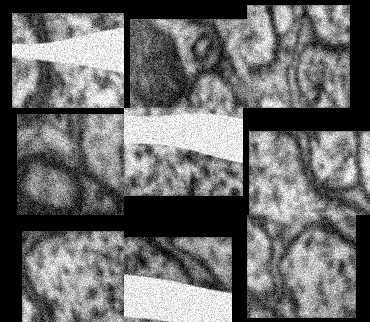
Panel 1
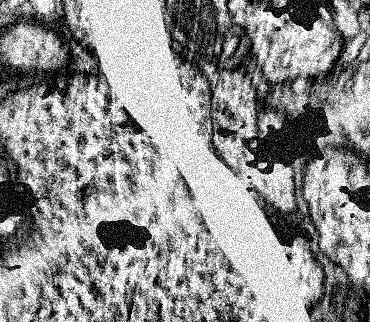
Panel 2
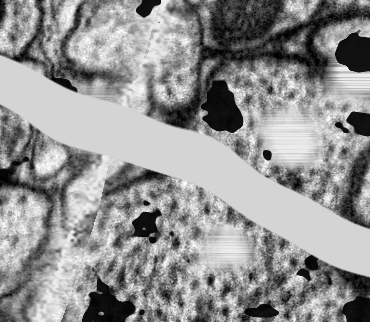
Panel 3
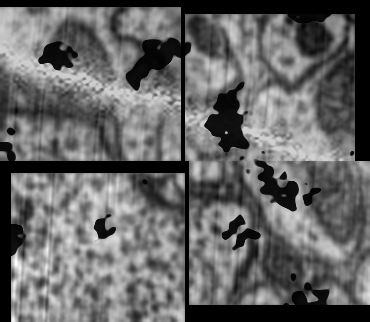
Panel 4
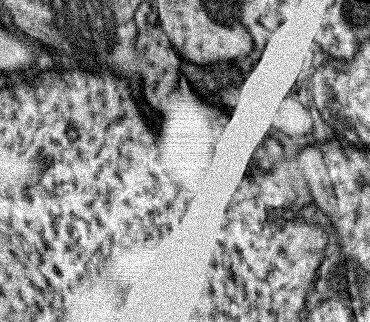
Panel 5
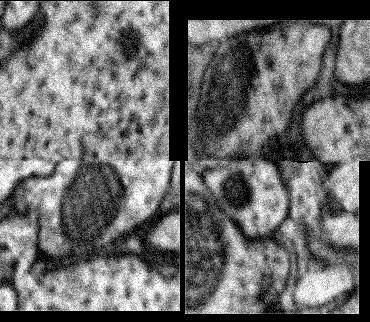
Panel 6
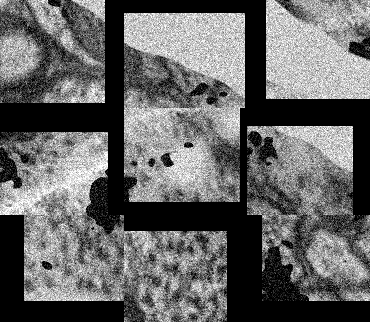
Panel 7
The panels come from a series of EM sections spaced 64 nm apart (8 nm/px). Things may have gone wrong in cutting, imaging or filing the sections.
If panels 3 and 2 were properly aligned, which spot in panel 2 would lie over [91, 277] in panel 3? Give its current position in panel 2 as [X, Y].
[236, 316]

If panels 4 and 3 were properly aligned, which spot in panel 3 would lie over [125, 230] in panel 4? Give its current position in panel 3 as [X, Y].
[186, 202]

